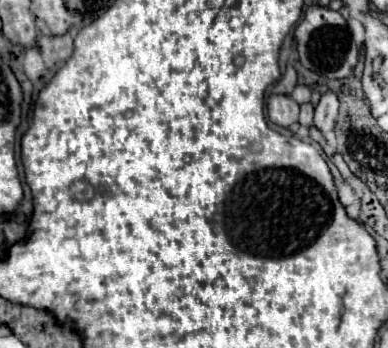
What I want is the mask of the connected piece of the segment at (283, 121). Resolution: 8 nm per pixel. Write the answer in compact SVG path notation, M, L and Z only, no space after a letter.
M271 95L267 101L267 113L271 123L289 127L299 117L299 105L289 95Z

